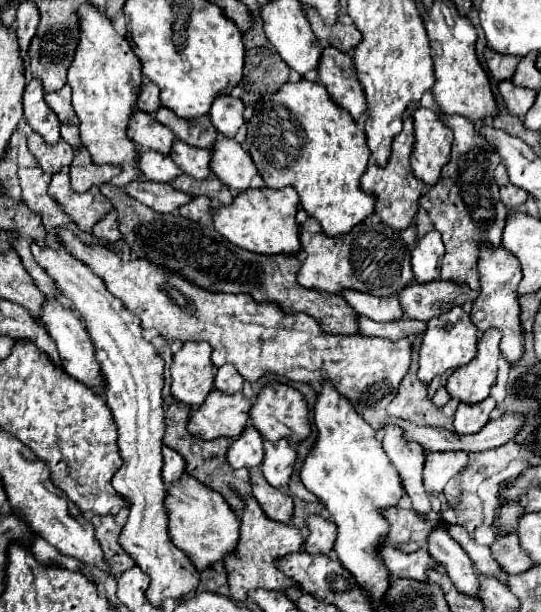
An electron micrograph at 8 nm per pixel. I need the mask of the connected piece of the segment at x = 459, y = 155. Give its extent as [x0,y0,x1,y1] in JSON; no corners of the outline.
[420,113,508,289]

